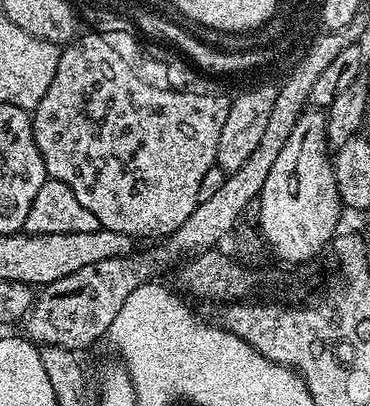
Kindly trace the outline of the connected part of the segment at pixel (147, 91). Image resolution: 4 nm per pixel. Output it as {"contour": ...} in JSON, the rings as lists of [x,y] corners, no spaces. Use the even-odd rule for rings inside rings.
{"contour":[[[88,33],[92,35],[77,34],[71,43],[61,50],[58,57],[58,69],[54,73],[54,81],[50,81],[50,89],[38,101],[36,110],[31,112],[32,132],[34,133],[34,145],[38,145],[38,153],[42,153],[42,161],[46,165],[46,173],[49,179],[62,181],[78,197],[78,202],[94,217],[98,217],[101,228],[114,233],[131,235],[133,240],[148,239],[144,241],[159,241],[175,233],[178,225],[194,213],[196,206],[200,204],[200,190],[202,189],[202,177],[211,167],[216,166],[216,154],[218,153],[218,136],[222,134],[222,124],[226,121],[229,100],[211,100],[199,98],[197,94],[187,92],[172,92],[170,89],[158,89],[143,78],[143,76],[128,64],[127,58],[121,56],[110,44],[105,36],[100,33]]]}

